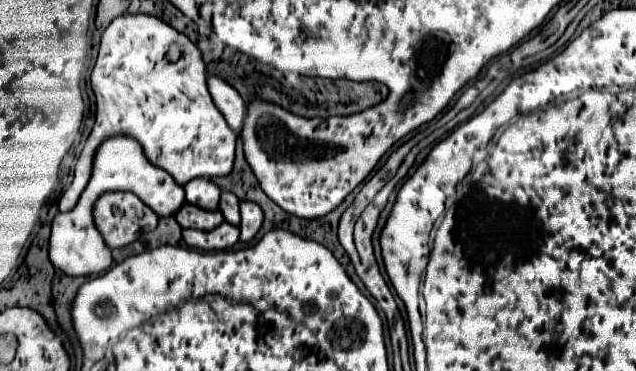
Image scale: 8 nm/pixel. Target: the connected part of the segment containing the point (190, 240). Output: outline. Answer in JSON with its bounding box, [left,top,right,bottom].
[182,222,238,250]

